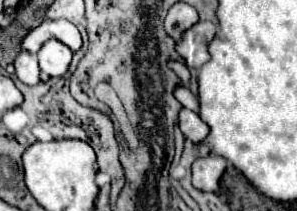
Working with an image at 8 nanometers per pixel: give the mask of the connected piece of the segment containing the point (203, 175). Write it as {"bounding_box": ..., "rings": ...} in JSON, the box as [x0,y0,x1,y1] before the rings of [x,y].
{"bounding_box":[193,153,227,191],"rings":[[[209,153],[203,159],[197,159],[193,163],[193,187],[203,191],[217,191],[225,165],[227,161],[215,153]]]}

